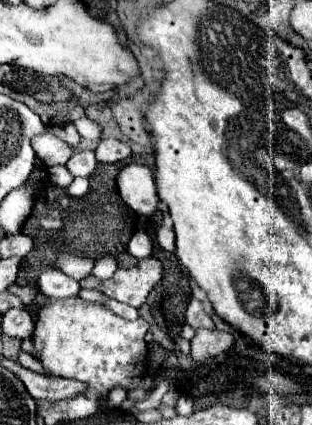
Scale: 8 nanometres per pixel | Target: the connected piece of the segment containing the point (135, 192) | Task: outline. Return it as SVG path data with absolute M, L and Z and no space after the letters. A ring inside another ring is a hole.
M127 165L117 175L121 199L139 215L151 217L157 211L159 197L155 191L155 177L145 165Z

